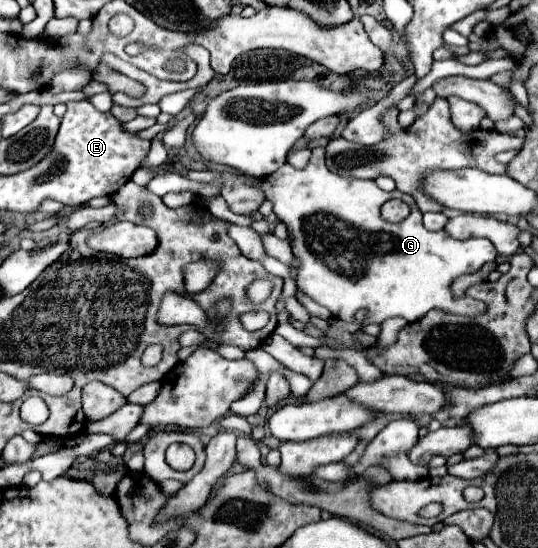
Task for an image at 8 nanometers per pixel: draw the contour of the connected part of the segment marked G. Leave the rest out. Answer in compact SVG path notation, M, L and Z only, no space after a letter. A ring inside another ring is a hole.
M313 149L311 163L305 169L295 169L289 163L279 167L279 171L255 179L255 183L263 189L265 197L273 203L275 215L287 225L293 255L299 259L297 267L297 287L315 299L315 303L327 307L335 319L353 321L359 309L367 309L369 317L363 325L383 323L389 317L403 317L409 323L419 321L427 311L441 309L451 315L477 317L487 311L483 301L475 301L469 297L455 297L451 293L451 283L461 277L481 269L483 263L495 261L497 251L489 239L465 239L459 241L447 231L427 231L421 221L421 211L415 205L411 195L401 191L381 191L375 181L367 179L347 179L331 173L325 167L323 149ZM389 199L405 199L411 213L401 223L389 223L381 217L381 205Z

